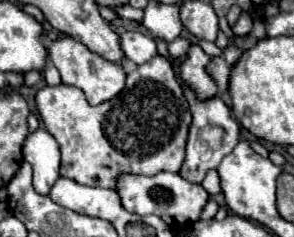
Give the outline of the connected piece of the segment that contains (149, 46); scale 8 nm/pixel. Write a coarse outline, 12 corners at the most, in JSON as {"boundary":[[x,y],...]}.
{"boundary":[[120,34],[124,56],[144,64],[158,54],[152,36]]}

